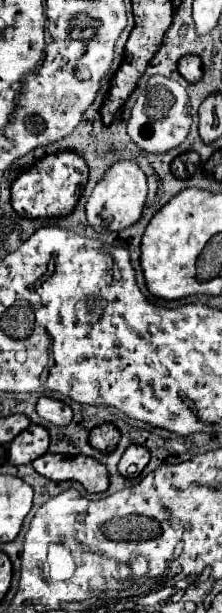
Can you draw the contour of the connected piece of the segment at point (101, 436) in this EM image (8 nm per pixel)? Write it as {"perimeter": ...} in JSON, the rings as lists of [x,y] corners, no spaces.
{"perimeter":[[[105,423],[105,425],[99,425],[91,431],[89,435],[89,445],[103,451],[103,453],[113,453],[117,443],[119,443],[119,431],[115,425],[111,423]]]}

